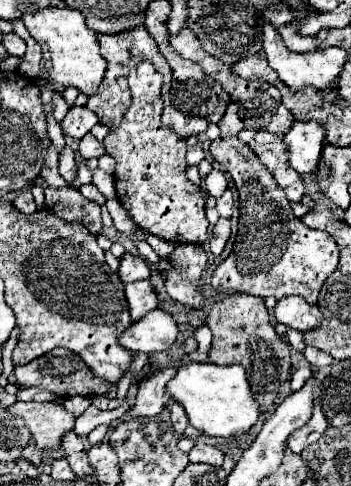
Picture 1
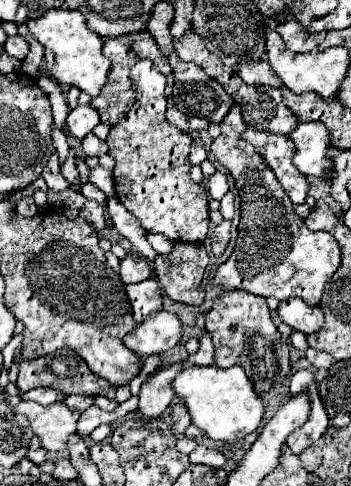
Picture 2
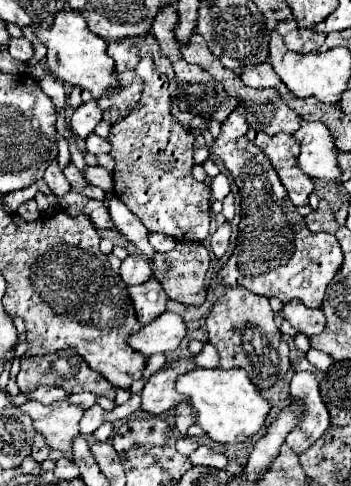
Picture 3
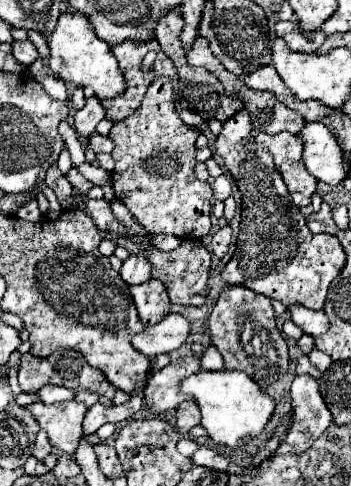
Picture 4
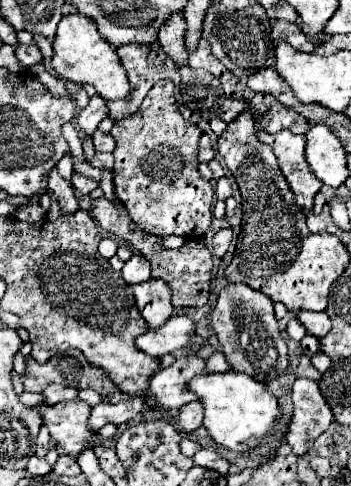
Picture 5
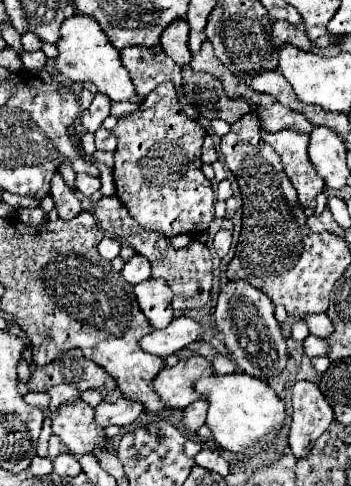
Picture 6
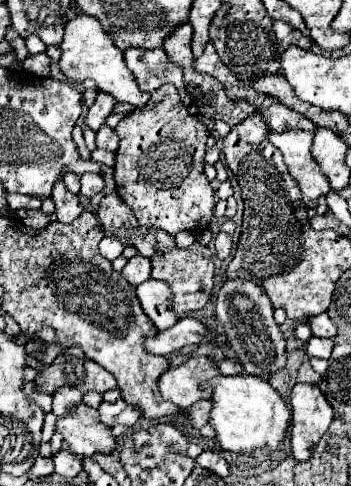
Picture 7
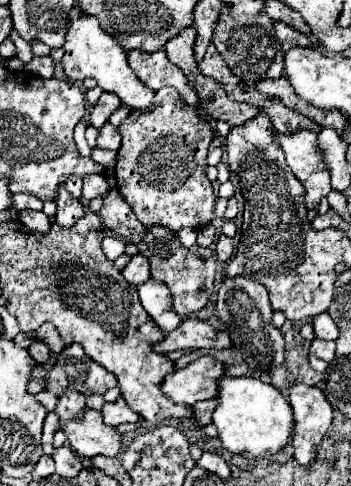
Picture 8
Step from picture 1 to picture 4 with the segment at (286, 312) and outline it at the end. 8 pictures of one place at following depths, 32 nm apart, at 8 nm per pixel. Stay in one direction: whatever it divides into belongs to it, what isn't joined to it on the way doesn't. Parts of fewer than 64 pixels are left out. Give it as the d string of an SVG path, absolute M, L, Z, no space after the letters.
M292 304L292 308L286 308L286 312L288 312L288 318L304 330L304 334L320 336L328 330L328 318L322 310L316 312L316 310L308 310L304 306Z

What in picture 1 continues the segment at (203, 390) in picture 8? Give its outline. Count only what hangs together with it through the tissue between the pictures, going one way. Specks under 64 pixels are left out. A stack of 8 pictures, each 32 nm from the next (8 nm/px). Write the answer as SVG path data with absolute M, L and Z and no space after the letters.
M166 368L166 370L158 370L154 374L150 374L148 378L144 378L138 384L138 394L136 394L136 404L128 410L130 416L142 416L142 418L150 418L156 416L164 410L164 406L168 406L170 396L164 392L164 386L170 378L174 378L176 368Z

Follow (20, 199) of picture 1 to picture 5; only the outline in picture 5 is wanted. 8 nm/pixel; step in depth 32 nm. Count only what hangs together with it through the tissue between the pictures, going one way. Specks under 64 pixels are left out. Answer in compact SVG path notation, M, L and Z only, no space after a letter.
M34 200L34 202L30 202L30 204L20 206L20 208L18 208L18 212L16 212L16 218L18 218L18 220L30 222L30 224L38 224L40 220L44 220L44 216L46 216L46 212L38 206L38 202L36 202L36 200Z

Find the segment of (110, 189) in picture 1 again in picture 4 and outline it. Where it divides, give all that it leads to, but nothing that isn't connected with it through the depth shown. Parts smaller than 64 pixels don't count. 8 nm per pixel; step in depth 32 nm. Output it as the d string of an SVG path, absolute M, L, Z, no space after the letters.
M82 164L82 166L80 166L80 172L82 172L84 178L90 180L94 186L104 186L104 184L110 180L110 174L108 174L104 168L98 168L98 166L92 166L92 164Z

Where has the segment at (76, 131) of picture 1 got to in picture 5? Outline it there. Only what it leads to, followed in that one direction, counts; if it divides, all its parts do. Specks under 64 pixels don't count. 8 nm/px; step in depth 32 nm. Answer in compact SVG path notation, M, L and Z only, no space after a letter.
M92 96L88 106L82 108L78 114L76 114L76 122L78 122L78 128L90 136L94 134L94 130L98 128L98 124L108 116L108 108L106 108L106 102L104 98L100 96Z

